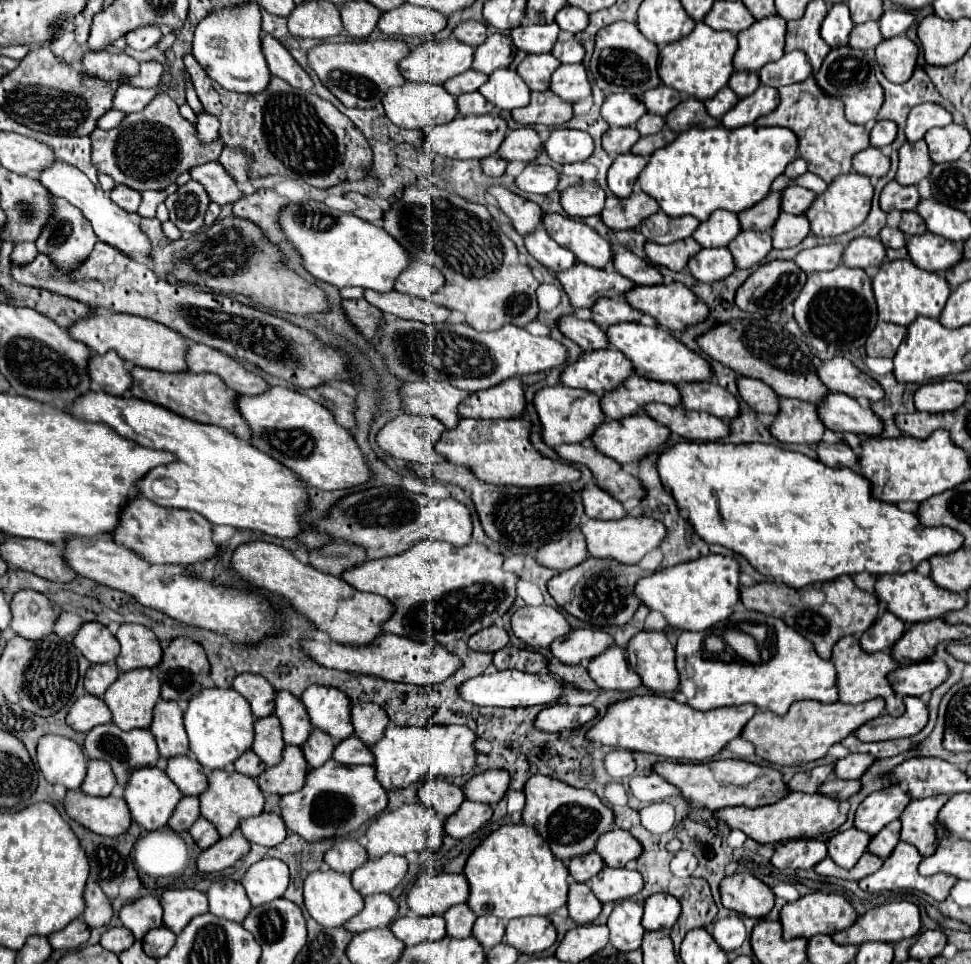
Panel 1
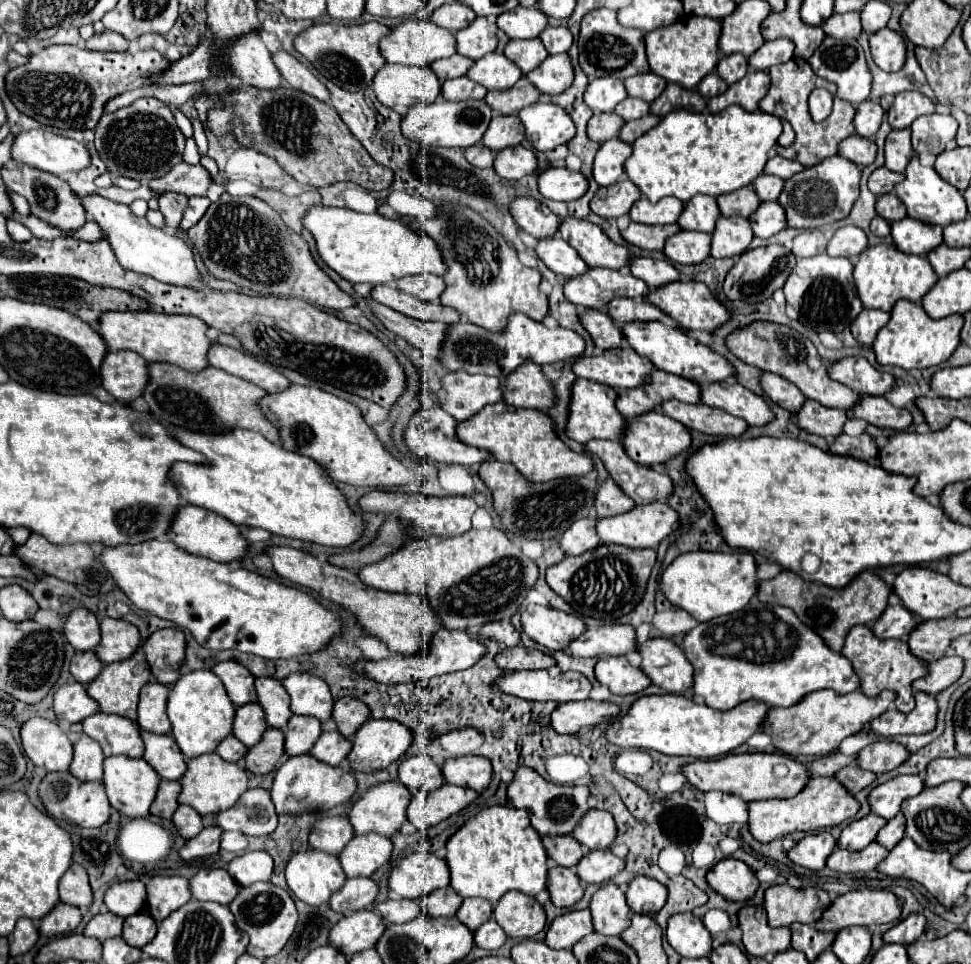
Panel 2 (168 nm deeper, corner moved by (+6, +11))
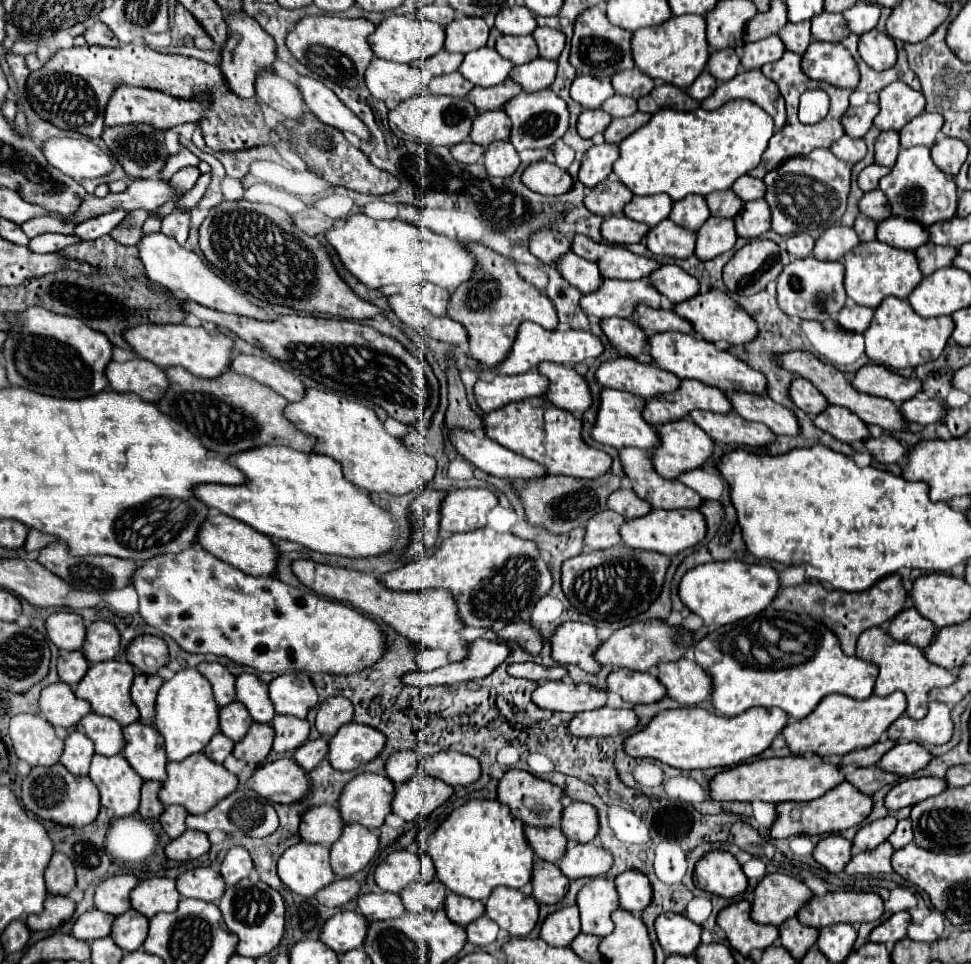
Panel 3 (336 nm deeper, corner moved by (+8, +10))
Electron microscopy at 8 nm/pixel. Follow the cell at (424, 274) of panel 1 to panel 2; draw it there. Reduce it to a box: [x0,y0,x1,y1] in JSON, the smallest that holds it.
[396,273,444,301]

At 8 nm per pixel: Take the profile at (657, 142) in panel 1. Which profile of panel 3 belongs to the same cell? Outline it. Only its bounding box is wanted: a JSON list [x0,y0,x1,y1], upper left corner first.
[604,112,650,144]

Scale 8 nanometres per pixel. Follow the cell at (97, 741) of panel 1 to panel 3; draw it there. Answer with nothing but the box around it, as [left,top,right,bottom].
[80,712,124,756]

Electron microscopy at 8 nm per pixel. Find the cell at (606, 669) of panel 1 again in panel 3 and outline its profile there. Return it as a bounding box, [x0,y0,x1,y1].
[608,668,666,704]

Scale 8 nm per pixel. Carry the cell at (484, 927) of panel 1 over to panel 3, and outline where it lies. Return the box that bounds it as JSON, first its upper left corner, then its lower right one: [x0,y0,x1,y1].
[444,892,484,928]

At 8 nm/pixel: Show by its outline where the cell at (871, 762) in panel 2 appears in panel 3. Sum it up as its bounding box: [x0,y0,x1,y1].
[880,742,934,776]

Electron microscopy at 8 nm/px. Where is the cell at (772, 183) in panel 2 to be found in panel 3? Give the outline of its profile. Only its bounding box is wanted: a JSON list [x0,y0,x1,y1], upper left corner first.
[732,176,766,202]

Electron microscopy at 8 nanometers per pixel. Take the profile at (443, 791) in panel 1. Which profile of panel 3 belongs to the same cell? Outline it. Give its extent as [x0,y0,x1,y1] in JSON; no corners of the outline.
[386,750,420,782]

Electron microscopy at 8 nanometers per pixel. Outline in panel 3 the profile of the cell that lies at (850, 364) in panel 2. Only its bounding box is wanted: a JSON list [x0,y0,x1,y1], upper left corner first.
[852,364,922,404]

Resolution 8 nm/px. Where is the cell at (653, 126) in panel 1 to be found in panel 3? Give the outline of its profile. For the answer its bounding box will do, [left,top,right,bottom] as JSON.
[602,94,638,118]

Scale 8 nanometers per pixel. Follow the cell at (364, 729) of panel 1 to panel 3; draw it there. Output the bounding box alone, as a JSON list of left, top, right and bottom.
[316,696,354,736]

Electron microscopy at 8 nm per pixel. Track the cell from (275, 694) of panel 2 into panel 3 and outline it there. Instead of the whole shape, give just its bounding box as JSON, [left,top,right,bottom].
[236,674,276,722]

